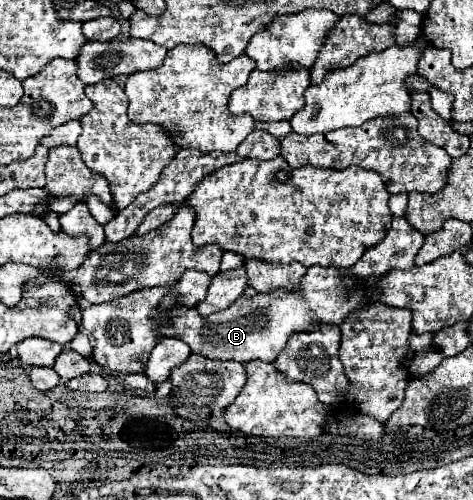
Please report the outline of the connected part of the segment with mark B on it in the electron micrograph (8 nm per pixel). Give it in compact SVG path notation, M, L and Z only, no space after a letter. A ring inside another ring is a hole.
M404 216L392 218L392 226L386 230L386 236L368 248L362 258L350 268L336 266L310 266L300 280L300 286L294 290L272 290L260 292L254 298L240 296L230 308L220 310L208 318L200 318L196 308L176 306L172 296L162 300L162 308L172 308L172 326L162 328L160 334L168 338L184 340L194 354L212 358L212 360L262 360L274 362L288 338L296 332L316 330L322 324L340 326L344 318L362 308L368 302L374 302L380 294L378 280L382 280L390 270L410 270L414 268L414 256L424 242L424 234L414 230ZM350 276L354 286L346 290L344 278Z

